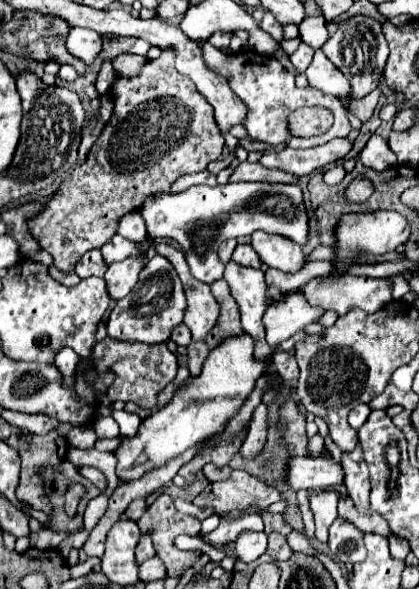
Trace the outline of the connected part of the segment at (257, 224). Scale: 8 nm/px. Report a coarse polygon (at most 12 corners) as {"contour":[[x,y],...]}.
{"contour":[[197,185],[139,209],[191,275],[223,277],[217,249],[261,229],[307,241],[297,185]]}

